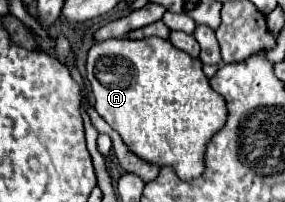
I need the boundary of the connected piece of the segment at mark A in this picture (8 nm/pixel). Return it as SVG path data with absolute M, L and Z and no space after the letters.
M146 37L140 41L108 39L90 47L86 79L94 95L96 111L114 131L118 131L134 155L160 169L172 167L182 181L192 181L204 173L208 141L220 131L220 127L224 127L228 107L210 87L210 79L204 75L200 59L192 59L190 53L176 49L162 37Z

